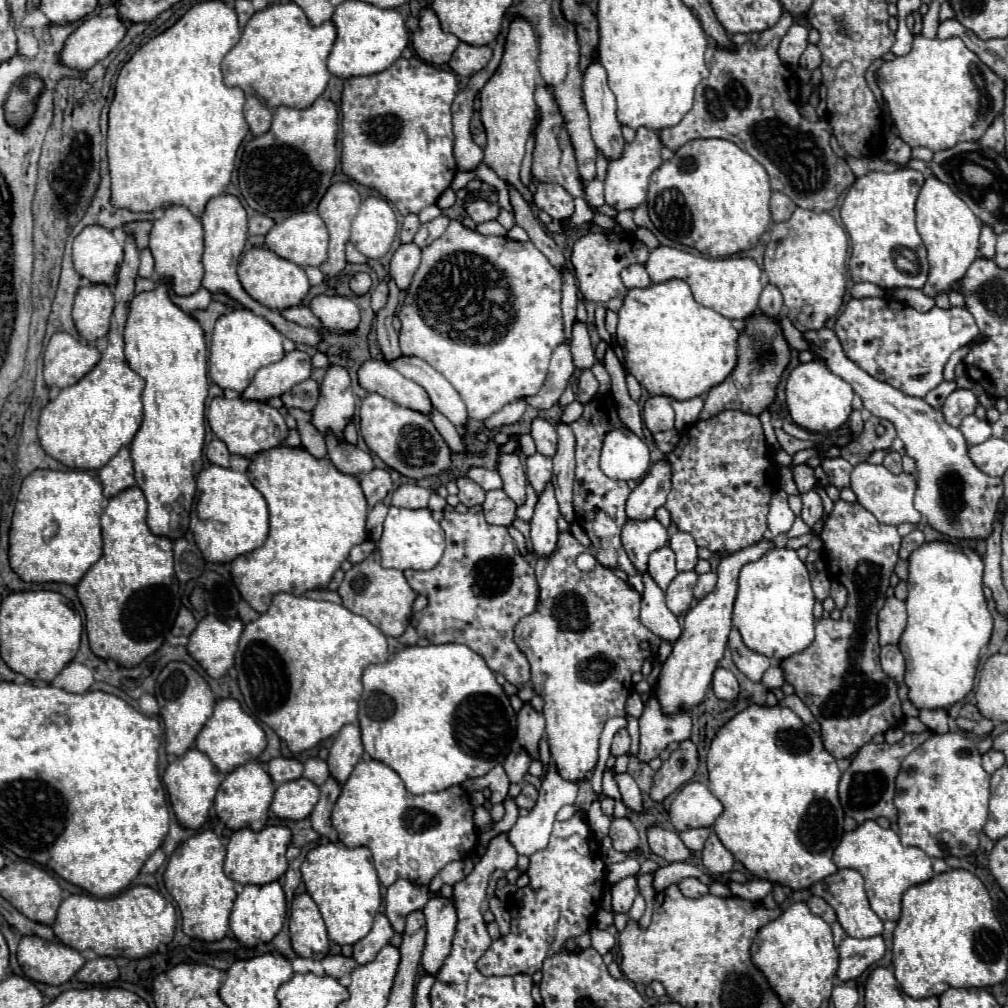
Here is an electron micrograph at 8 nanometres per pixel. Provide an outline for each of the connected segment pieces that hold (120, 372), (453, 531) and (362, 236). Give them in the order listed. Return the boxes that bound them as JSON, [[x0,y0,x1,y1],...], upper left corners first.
[[39,235,145,469],[405,505,539,685],[351,197,397,259]]

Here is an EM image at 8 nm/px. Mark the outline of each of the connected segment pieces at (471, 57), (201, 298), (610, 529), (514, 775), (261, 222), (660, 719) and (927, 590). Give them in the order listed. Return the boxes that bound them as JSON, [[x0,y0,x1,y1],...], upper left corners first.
[[449,43,491,77],[171,287,211,313],[571,397,637,575],[503,749,531,783],[249,215,275,235],[637,697,691,763],[899,541,993,709]]

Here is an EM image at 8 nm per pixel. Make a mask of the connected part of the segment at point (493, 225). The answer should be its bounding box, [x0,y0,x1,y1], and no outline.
[477,219,507,235]

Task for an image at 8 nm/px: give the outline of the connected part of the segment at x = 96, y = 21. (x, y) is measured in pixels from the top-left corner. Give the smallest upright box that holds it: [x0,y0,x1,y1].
[59,17,125,71]

